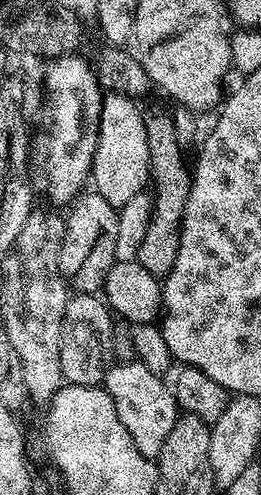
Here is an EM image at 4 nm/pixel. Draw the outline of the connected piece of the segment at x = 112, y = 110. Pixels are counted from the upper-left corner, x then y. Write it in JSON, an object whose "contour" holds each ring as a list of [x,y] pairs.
{"contour":[[[106,92],[96,133],[94,161],[89,174],[94,192],[116,209],[123,208],[129,199],[146,188],[150,182],[150,170],[148,135],[140,104],[127,95]]]}

